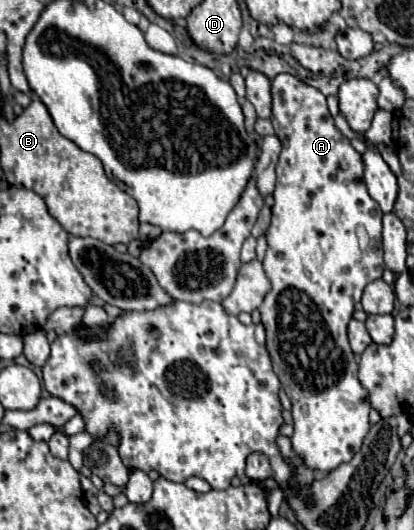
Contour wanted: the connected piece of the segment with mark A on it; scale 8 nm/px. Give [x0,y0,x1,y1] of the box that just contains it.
[260,74,384,472]

